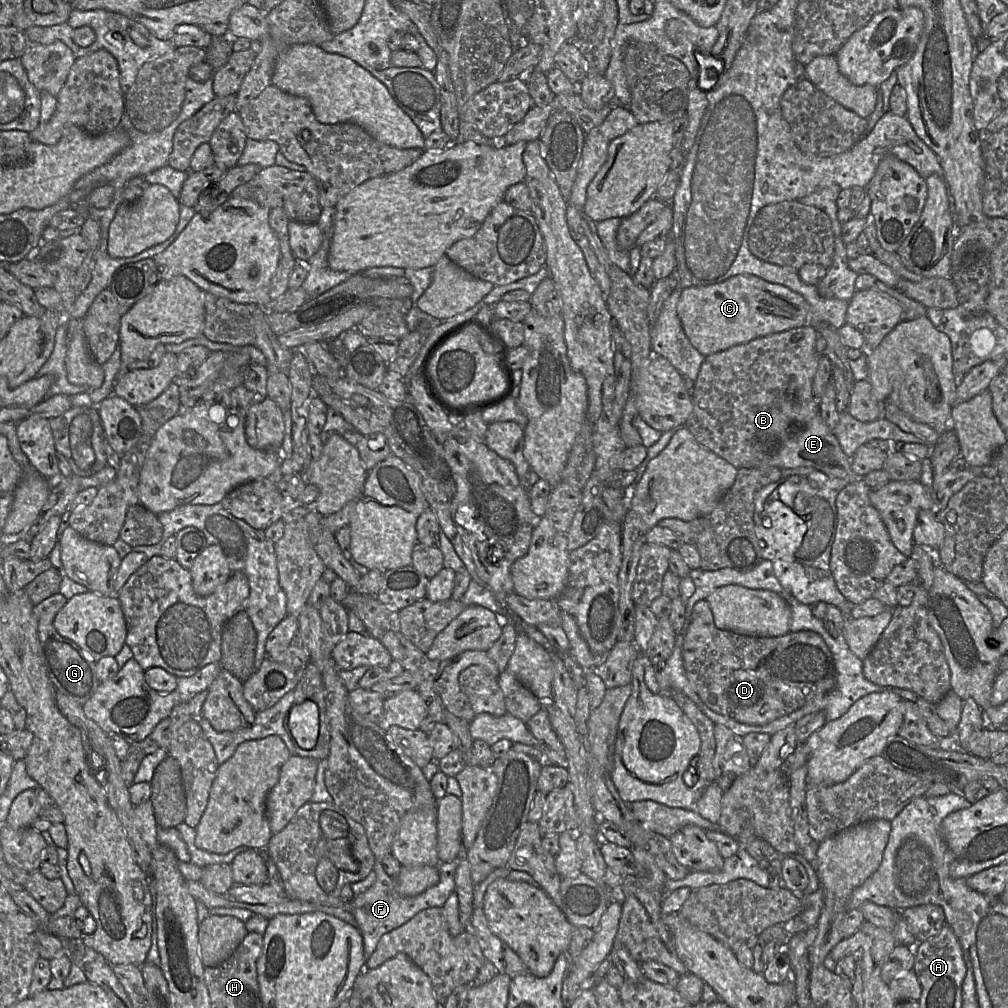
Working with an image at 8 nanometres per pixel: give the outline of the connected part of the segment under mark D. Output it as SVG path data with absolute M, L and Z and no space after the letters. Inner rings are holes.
M700 600L693 606L690 624L684 636L682 658L687 678L702 702L714 712L731 718L739 723L748 725L766 725L780 717L791 714L805 706L813 698L824 697L829 694L834 690L837 683L837 670L833 655L819 634L813 631L804 630L798 632L788 632L787 634L778 637L759 637L741 635L731 631L721 630L715 626L712 612L706 600Z

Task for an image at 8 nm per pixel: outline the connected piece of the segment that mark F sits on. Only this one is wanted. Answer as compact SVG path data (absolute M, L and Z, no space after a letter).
M455 858L451 862L440 863L438 865L440 880L435 886L417 896L405 897L395 890L395 880L384 872L381 861L375 859L373 867L373 872L376 874L375 883L351 901L351 914L354 916L357 928L363 936L365 961L376 950L384 934L404 925L421 911L428 908L443 907L451 893L455 891L455 872L459 863L459 858Z

